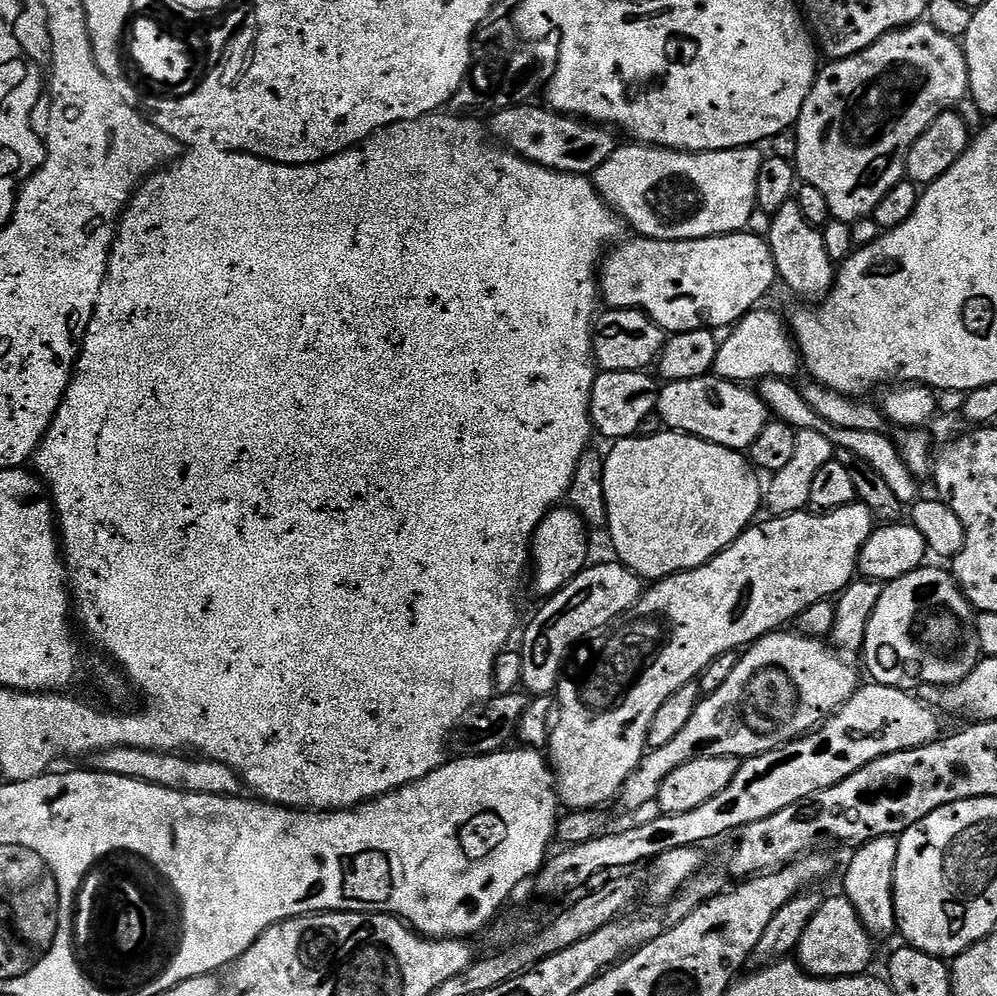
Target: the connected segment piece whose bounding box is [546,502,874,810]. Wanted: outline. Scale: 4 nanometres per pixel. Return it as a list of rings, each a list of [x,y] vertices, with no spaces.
[[[859,502],[827,514],[817,514],[812,510],[803,510],[790,513],[788,516],[773,516],[766,520],[765,524],[760,524],[761,522],[753,523],[729,548],[723,548],[715,558],[708,560],[702,566],[692,568],[688,572],[675,572],[673,576],[665,576],[664,579],[655,581],[649,587],[652,589],[649,592],[647,589],[630,611],[619,616],[599,634],[591,637],[590,643],[587,645],[587,647],[589,646],[588,665],[585,668],[578,669],[573,676],[565,675],[556,685],[554,696],[558,701],[558,715],[552,725],[552,734],[548,737],[546,756],[556,777],[559,803],[565,809],[600,810],[605,807],[603,804],[608,804],[611,800],[613,803],[619,797],[626,778],[630,778],[630,774],[638,766],[641,758],[644,757],[648,748],[650,722],[654,722],[654,714],[658,714],[662,702],[666,702],[666,698],[670,698],[670,694],[682,690],[682,686],[693,683],[697,678],[703,676],[704,671],[722,654],[747,649],[757,640],[761,640],[763,636],[769,636],[771,632],[779,632],[785,626],[791,625],[788,624],[791,620],[792,623],[799,621],[800,615],[810,606],[814,606],[814,602],[822,602],[843,592],[857,575],[860,551],[863,550],[864,544],[870,538],[874,527],[872,512],[865,504]]]

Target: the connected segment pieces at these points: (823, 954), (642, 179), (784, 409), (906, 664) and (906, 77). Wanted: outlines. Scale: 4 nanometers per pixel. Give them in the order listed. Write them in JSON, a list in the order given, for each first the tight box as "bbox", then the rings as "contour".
[{"bbox":[798,894,872,980],"contour":[[[836,894],[820,905],[818,914],[810,918],[806,934],[802,934],[798,949],[798,963],[810,976],[820,980],[841,980],[847,976],[862,976],[872,964],[872,944],[870,935],[854,906],[842,894]]]},{"bbox":[590,143,766,240],"contour":[[[621,143],[614,150],[614,154],[610,154],[610,158],[606,162],[602,162],[602,166],[598,166],[598,170],[592,173],[590,179],[596,185],[600,197],[608,203],[609,208],[617,216],[623,219],[625,225],[628,225],[631,231],[632,228],[636,231],[633,233],[637,237],[646,240],[701,240],[702,238],[710,238],[711,236],[725,236],[731,232],[742,232],[748,228],[750,218],[758,211],[756,202],[758,176],[766,159],[765,153],[760,153],[761,149],[759,147],[727,148],[721,152],[676,152],[672,148],[655,148],[653,144],[624,143]]]},{"bbox":[758,377,921,506],"contour":[[[766,377],[759,381],[758,395],[764,399],[769,413],[777,421],[790,425],[795,430],[804,429],[806,431],[817,431],[823,437],[828,438],[829,442],[836,450],[845,448],[850,450],[850,454],[854,454],[862,462],[866,462],[866,466],[870,466],[874,470],[878,470],[878,474],[882,474],[883,480],[890,486],[890,491],[897,496],[898,502],[902,502],[906,506],[916,503],[921,495],[921,486],[916,476],[907,468],[906,462],[903,460],[903,454],[897,448],[897,441],[884,432],[875,432],[874,430],[856,430],[856,429],[840,429],[836,425],[822,419],[808,404],[804,397],[803,391],[794,386],[795,383],[791,379],[782,377]]]},{"bbox":[862,566,981,690],"contour":[[[921,566],[902,578],[884,584],[884,593],[882,598],[878,598],[878,606],[874,606],[862,649],[864,664],[875,683],[905,690],[917,690],[923,684],[942,688],[962,682],[981,662],[977,613],[960,591],[960,585],[951,571],[928,567]]]},{"bbox":[794,22,969,225],"contour":[[[917,22],[909,24],[906,28],[897,28],[894,32],[887,32],[882,38],[878,38],[878,42],[874,42],[874,46],[870,46],[850,58],[833,60],[825,65],[825,68],[823,65],[817,71],[814,86],[794,125],[794,131],[798,138],[798,150],[794,163],[799,179],[803,183],[805,180],[828,203],[828,208],[832,211],[831,219],[853,225],[858,220],[871,217],[878,202],[882,202],[882,198],[886,198],[886,194],[890,194],[890,190],[894,190],[894,186],[898,186],[898,182],[905,179],[906,160],[910,154],[910,148],[914,146],[914,142],[918,142],[918,138],[922,138],[922,134],[928,129],[930,122],[934,122],[934,118],[938,118],[938,114],[955,109],[960,101],[969,95],[968,62],[964,53],[964,45],[957,37],[942,34],[927,22]]]}]

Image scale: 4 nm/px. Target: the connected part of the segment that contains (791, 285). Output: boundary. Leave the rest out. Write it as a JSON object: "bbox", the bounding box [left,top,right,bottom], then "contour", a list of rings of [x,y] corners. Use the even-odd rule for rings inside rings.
{"bbox":[766,199,837,302],"contour":[[[795,199],[788,200],[782,210],[771,213],[772,225],[769,226],[766,239],[776,267],[777,277],[796,296],[801,296],[804,302],[820,302],[832,291],[836,282],[837,269],[826,254],[824,233],[819,227],[808,221],[808,216],[796,205]]]}

